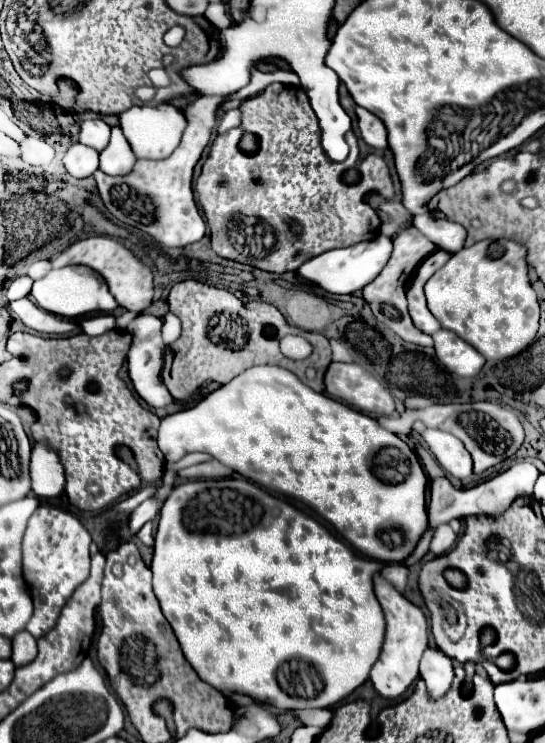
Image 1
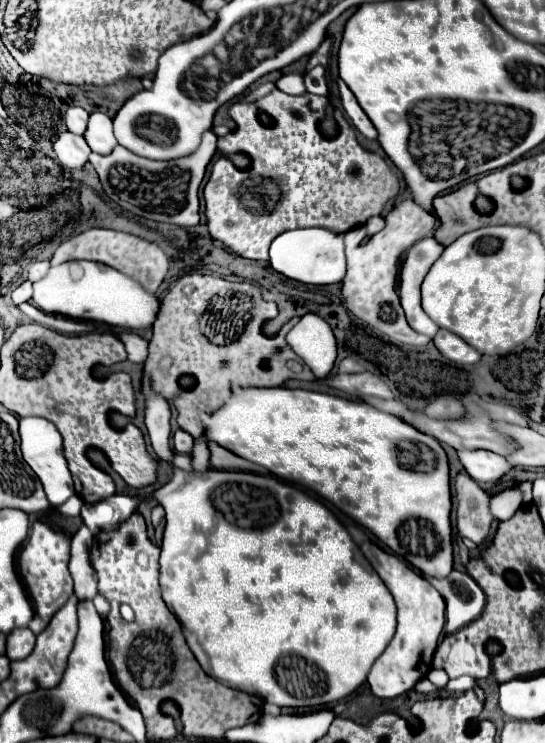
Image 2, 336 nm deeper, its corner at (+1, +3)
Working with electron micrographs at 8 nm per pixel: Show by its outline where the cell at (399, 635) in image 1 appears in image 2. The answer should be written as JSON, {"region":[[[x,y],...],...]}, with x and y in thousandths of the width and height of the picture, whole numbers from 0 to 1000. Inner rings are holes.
{"region":[[[672,727],[661,732],[661,738],[668,748],[675,751],[675,756],[683,759],[683,764],[694,770],[694,775],[712,789],[730,816],[730,848],[719,864],[712,867],[712,872],[686,891],[675,907],[675,921],[686,937],[727,939],[749,931],[771,913],[778,913],[789,904],[793,883],[796,883],[804,859],[815,845],[815,805],[782,778],[763,773],[756,764],[749,764],[734,751],[705,743],[694,732]]]}

